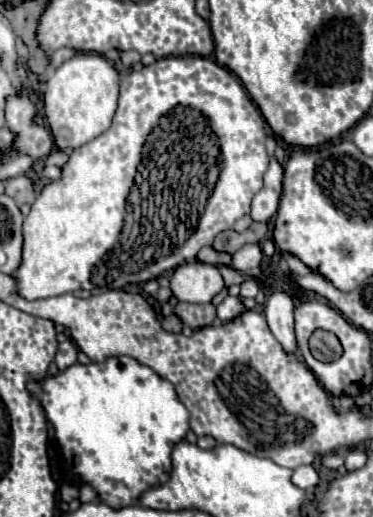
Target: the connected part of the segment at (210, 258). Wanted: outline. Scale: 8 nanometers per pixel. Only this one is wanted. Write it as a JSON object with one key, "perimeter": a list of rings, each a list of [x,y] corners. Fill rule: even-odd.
{"perimeter":[[[203,247],[199,251],[197,259],[203,261],[203,263],[209,263],[209,265],[231,265],[231,255],[217,251],[215,247]]]}

